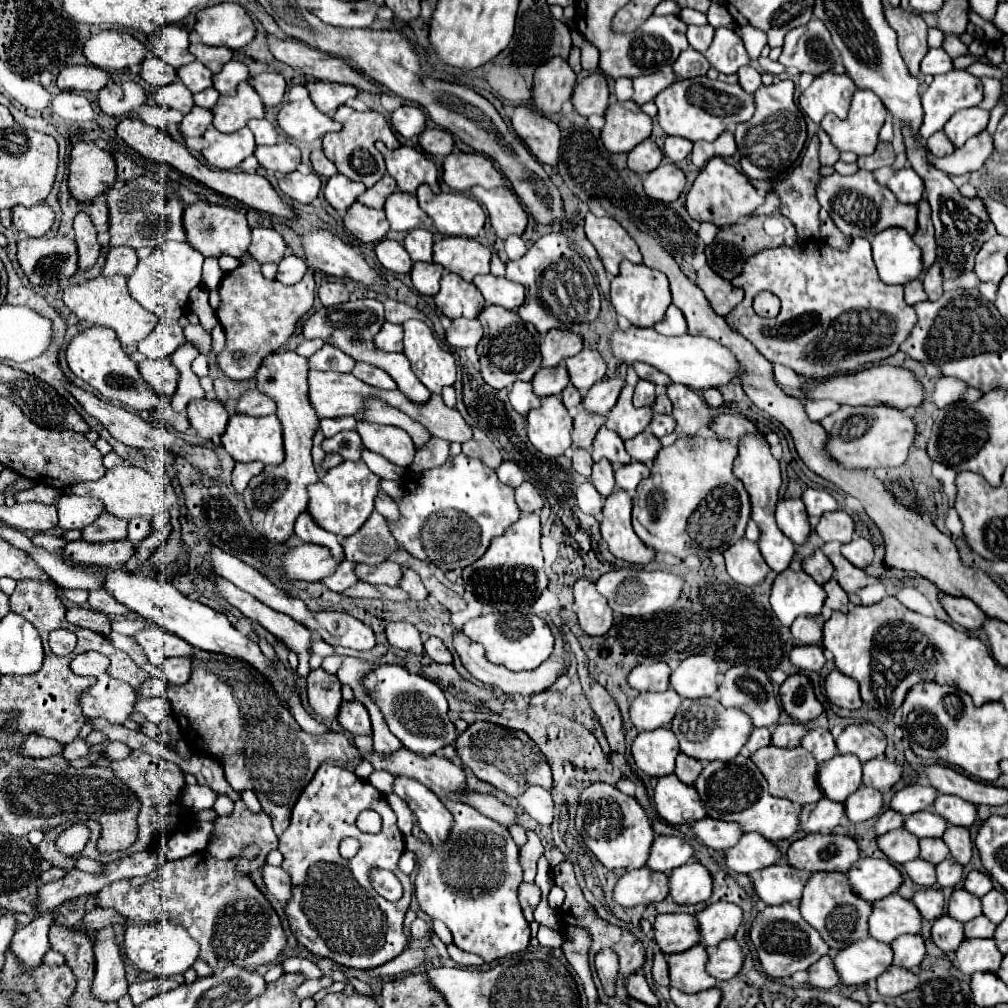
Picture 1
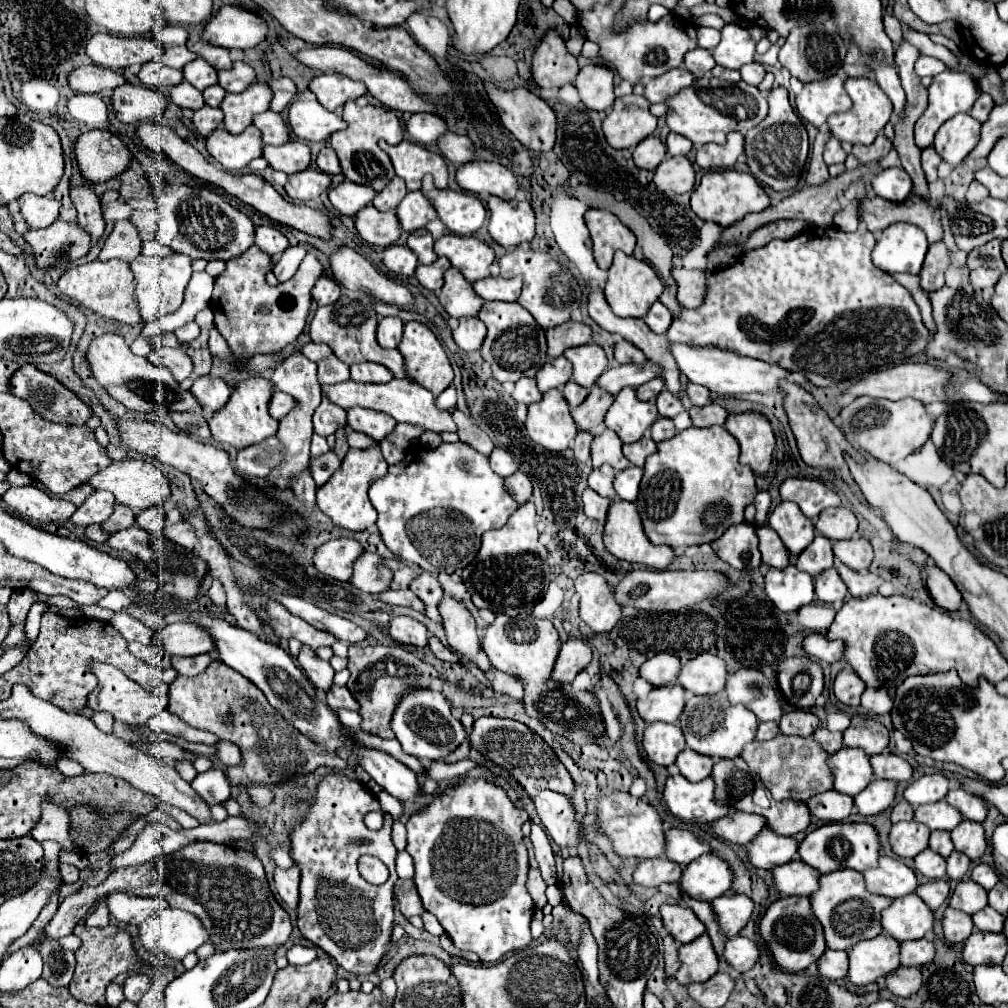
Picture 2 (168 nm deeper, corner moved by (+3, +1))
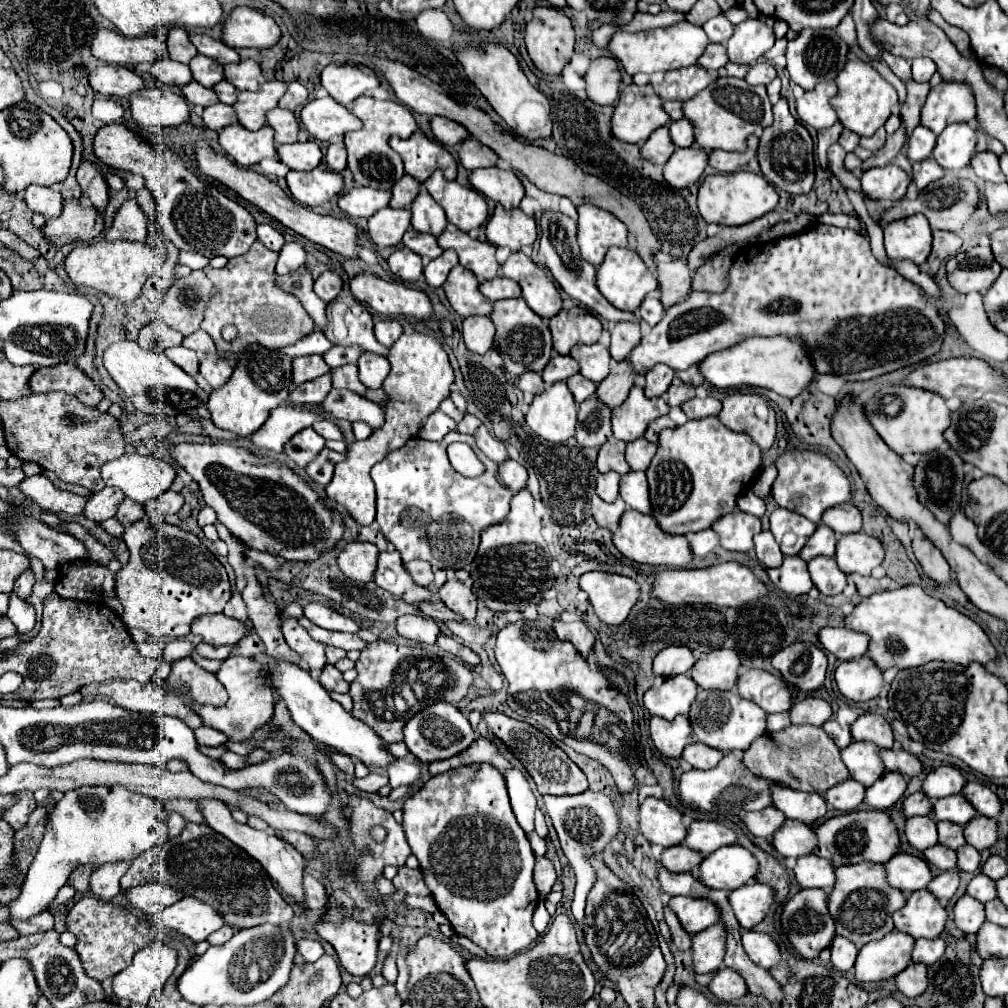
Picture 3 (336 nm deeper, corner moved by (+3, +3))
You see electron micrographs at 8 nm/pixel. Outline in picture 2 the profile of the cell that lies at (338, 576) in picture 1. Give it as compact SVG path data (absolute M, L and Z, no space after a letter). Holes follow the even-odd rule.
M362 553L354 563L354 573L348 583L366 593L382 593L388 589L392 573L382 567L382 559L374 553Z

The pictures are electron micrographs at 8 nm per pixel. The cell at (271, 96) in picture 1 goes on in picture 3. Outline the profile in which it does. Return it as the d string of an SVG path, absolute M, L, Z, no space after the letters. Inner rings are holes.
M294 81L294 83L288 83L288 91L286 91L286 95L280 99L280 105L278 105L278 107L296 111L296 109L300 109L306 101L308 101L308 89L306 89L304 85L300 85L300 83Z

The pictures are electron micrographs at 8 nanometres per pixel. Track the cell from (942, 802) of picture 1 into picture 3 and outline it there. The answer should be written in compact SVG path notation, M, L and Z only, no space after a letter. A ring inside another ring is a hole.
M978 781L966 783L966 787L962 789L962 795L968 797L968 801L976 807L976 811L984 817L998 817L998 813L1002 809L998 795L990 787L986 787Z

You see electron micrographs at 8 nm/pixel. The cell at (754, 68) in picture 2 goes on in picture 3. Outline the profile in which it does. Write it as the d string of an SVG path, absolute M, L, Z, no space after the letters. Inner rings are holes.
M756 63L750 67L746 81L750 85L768 85L776 77L776 69L770 63Z

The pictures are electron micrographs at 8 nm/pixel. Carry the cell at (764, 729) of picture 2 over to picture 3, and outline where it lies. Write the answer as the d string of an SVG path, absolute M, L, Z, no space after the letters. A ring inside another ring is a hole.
M788 711L786 713L774 713L774 715L768 715L768 731L780 731L784 727L790 725L790 717L788 717Z

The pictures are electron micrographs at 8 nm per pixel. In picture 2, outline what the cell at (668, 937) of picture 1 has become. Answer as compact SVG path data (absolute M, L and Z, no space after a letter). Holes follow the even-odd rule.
M662 905L660 917L668 933L676 939L676 943L692 943L706 931L700 919L696 919L694 911L684 909L680 905Z

